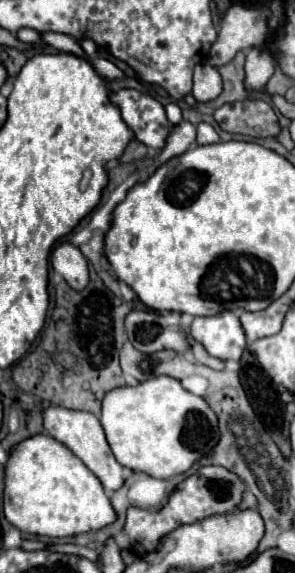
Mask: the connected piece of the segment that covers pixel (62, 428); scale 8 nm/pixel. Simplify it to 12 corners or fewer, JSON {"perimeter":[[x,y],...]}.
{"perimeter":[[48,406],[44,432],[68,446],[106,492],[124,484],[100,420]]}

